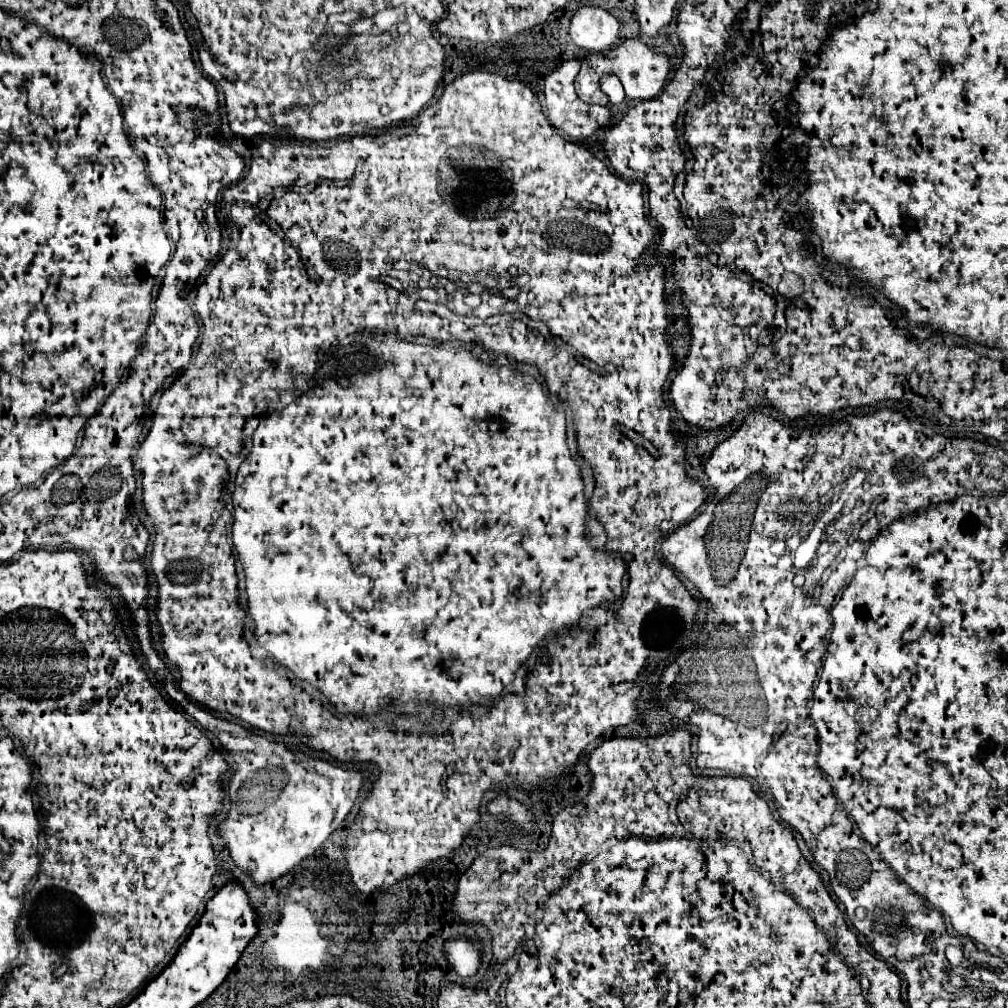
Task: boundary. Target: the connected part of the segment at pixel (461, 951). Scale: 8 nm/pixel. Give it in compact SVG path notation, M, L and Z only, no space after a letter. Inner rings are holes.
M460 937L460 939L448 939L444 943L444 951L448 955L450 965L458 971L462 979L474 977L480 967L480 949L474 947L472 941Z

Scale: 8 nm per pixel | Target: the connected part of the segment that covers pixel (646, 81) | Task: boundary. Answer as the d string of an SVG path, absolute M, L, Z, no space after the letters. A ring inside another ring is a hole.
M628 40L620 46L612 48L606 55L592 55L592 61L590 61L590 55L586 59L582 59L582 69L576 75L576 93L582 101L606 106L608 97L600 89L600 79L604 75L616 73L626 89L628 99L634 99L634 101L654 99L662 91L668 71L670 71L670 57L666 53L658 53L658 51L647 53L647 46L640 40Z

